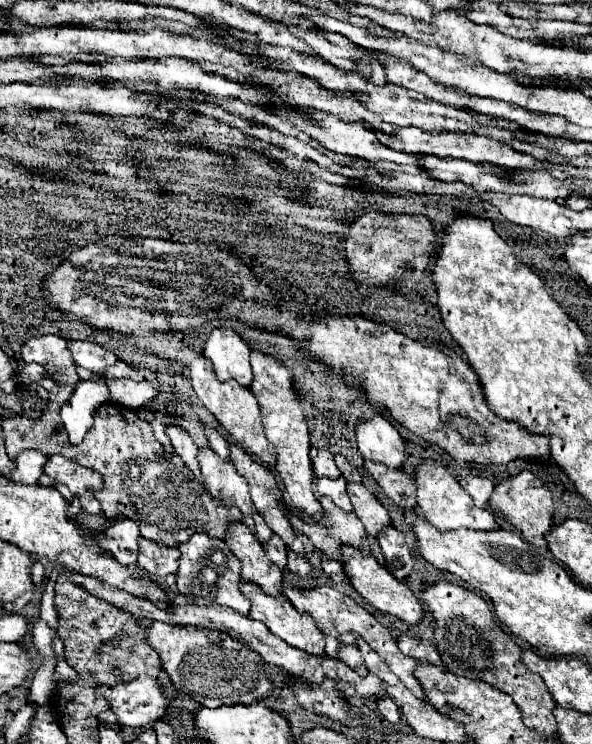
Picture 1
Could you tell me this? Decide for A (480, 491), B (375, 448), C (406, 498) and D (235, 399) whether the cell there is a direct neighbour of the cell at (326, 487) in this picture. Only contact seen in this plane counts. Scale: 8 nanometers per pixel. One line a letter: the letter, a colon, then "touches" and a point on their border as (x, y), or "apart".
A: apart
B: apart
C: apart
D: apart

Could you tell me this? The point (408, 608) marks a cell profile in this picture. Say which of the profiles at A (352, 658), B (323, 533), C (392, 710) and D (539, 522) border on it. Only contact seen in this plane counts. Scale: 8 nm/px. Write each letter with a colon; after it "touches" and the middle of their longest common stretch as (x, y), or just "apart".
A: apart
B: touches (353, 547)
C: apart
D: apart

